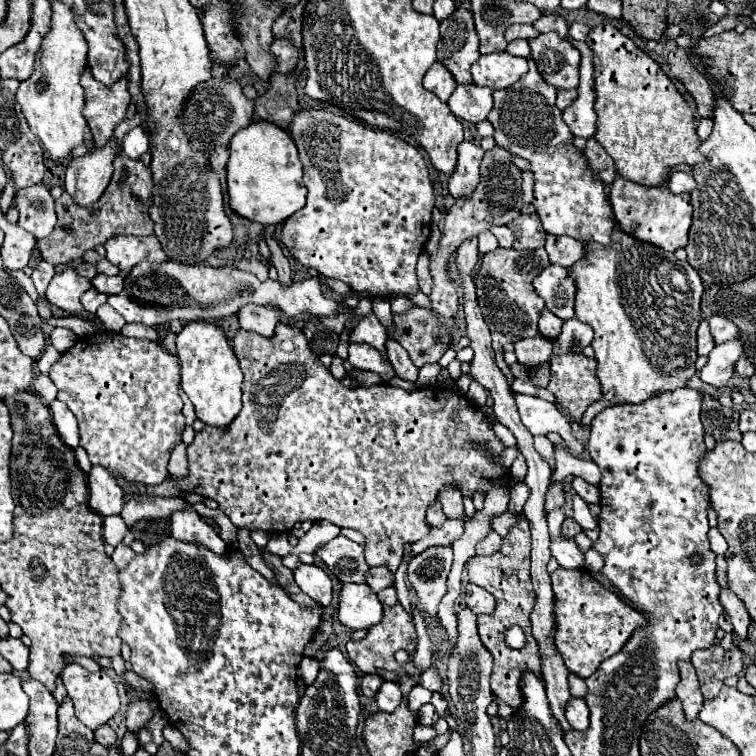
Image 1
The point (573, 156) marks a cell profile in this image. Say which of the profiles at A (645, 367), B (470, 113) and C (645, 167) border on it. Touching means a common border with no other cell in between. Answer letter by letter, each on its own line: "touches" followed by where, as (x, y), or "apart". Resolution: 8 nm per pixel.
A: touches (601, 243)
B: touches (492, 104)
C: apart

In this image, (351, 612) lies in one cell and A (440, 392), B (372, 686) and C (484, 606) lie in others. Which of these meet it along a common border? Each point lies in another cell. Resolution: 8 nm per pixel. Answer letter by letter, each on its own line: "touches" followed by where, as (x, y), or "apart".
A: apart
B: apart
C: apart

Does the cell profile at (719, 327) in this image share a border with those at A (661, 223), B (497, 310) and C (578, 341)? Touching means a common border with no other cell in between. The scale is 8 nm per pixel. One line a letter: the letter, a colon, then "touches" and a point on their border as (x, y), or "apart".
A: apart
B: apart
C: apart

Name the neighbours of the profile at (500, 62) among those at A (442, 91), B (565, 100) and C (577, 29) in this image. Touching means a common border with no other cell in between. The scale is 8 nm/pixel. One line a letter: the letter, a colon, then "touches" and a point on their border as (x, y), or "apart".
A: apart
B: apart
C: apart

